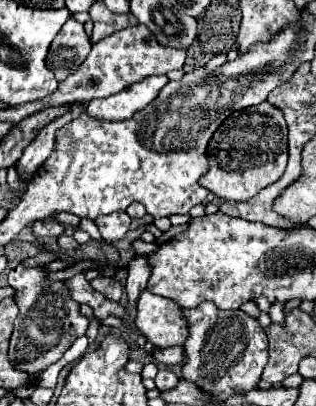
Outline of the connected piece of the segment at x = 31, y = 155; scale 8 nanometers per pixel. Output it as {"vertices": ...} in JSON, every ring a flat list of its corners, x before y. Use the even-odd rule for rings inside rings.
{"vertices":[[73,103,73,105,67,107,65,115,55,117,49,125,45,125,37,133,37,137,31,141,31,145,23,151,23,157,17,161,17,171,19,171,21,181,25,181,29,175,33,175,35,169,53,153,57,129,65,127,69,121,77,119,81,113,85,113,85,105,83,103]]}

